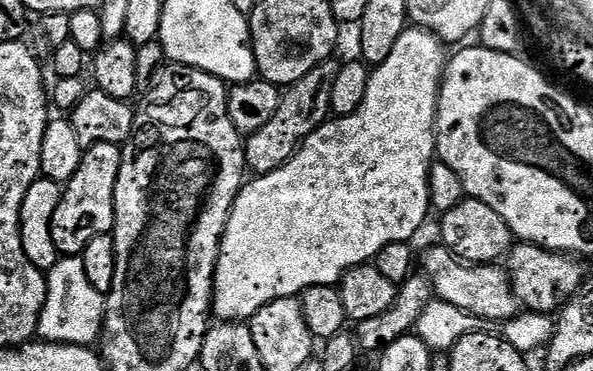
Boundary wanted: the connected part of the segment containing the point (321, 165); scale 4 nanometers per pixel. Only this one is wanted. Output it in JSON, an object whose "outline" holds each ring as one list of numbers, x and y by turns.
{"outline":[[417,26,407,27,404,34,396,41,396,47,392,54,384,58,370,73,368,91,364,93,364,102,352,114,327,119,321,124,304,143,298,147,296,154,284,166,272,170,263,176,254,176,250,181,243,183,238,191,238,197,234,199,234,205,230,211,230,217,226,223,226,229,222,235,222,241,218,247,218,261,214,267,214,299,212,312,219,321,236,320,249,321,268,302,288,298,289,296,301,297,312,286,324,286,325,284,337,285,342,275,350,268,361,264,368,264,374,257,384,250,384,246,392,246,392,242,410,242,413,236,422,228,426,215,431,215,430,195,428,194,428,174,430,166,436,159,436,145,434,142,434,119,438,116,438,91,442,85,442,75,446,72,448,52,443,41,425,28]]}

